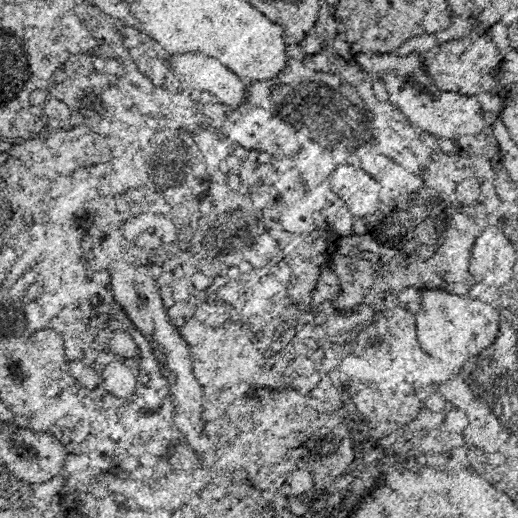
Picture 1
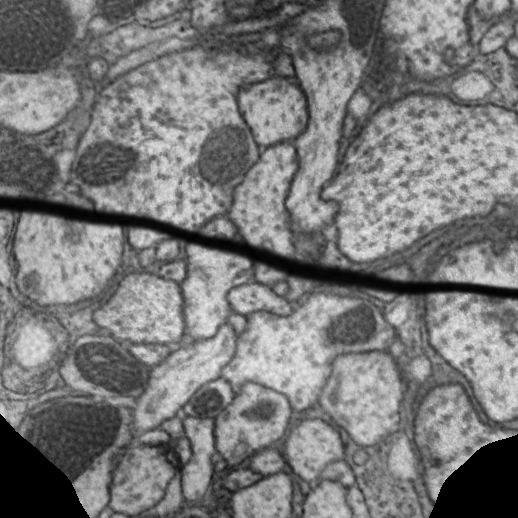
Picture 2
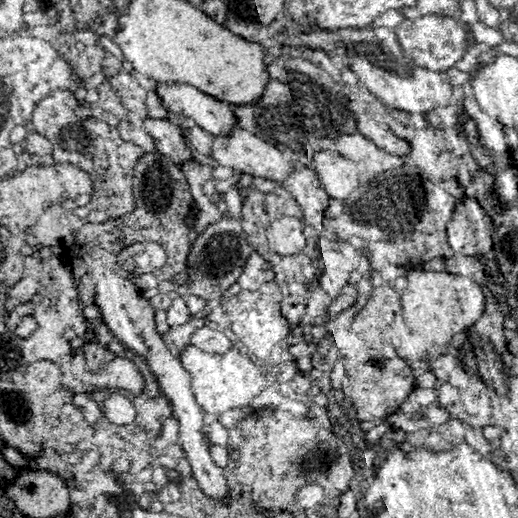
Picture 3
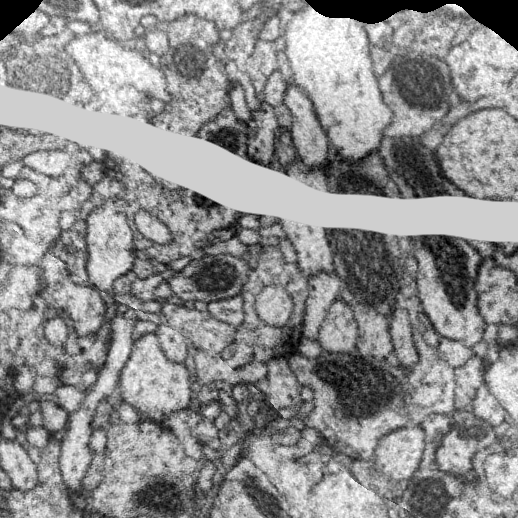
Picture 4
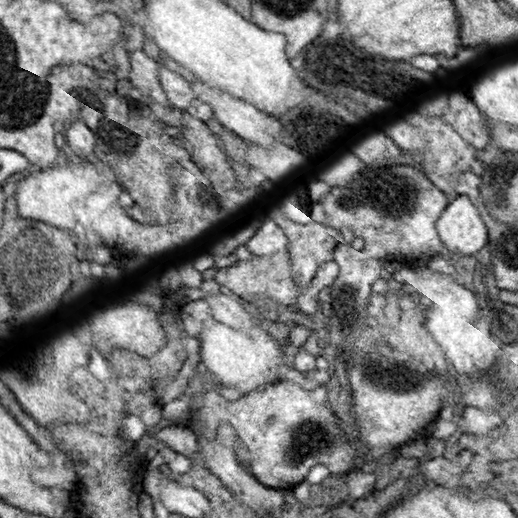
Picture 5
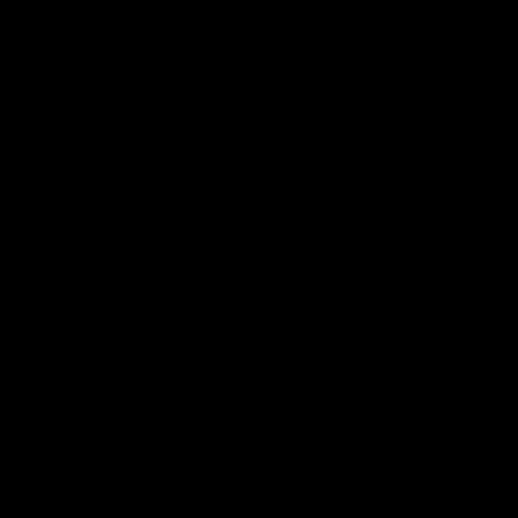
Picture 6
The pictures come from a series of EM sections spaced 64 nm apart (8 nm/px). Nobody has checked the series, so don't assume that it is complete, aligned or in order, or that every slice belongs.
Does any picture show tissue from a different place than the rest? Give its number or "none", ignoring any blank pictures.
2

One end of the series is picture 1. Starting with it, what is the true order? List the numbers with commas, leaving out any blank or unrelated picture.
1, 3, 4, 5

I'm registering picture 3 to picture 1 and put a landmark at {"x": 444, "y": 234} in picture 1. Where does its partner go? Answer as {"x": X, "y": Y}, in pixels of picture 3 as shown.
{"x": 422, "y": 209}

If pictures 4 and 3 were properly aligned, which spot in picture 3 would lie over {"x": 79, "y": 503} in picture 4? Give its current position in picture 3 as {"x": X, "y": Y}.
{"x": 250, "y": 517}

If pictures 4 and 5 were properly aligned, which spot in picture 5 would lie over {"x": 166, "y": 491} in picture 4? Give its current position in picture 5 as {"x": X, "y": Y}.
{"x": 314, "y": 433}

